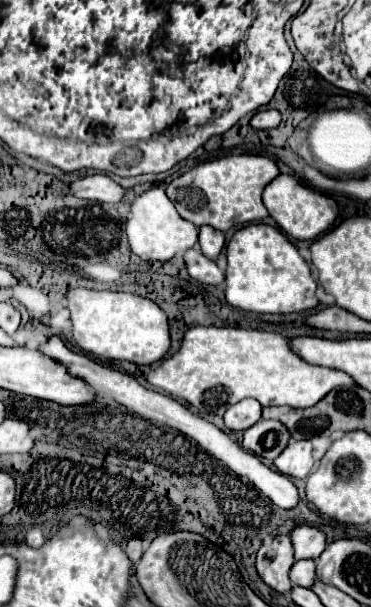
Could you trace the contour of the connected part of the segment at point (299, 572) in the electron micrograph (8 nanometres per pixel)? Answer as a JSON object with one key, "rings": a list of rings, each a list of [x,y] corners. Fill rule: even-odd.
{"rings":[[[298,560],[290,572],[290,580],[294,586],[312,588],[316,582],[316,564],[312,560]]]}

